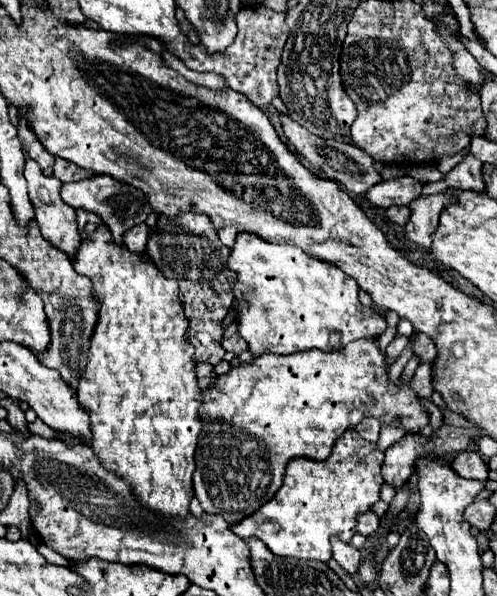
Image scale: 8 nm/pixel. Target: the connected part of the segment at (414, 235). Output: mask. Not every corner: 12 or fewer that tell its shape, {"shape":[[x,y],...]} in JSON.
{"shape":[[447,192],[415,198],[405,236],[431,246],[439,214],[455,204]]}

